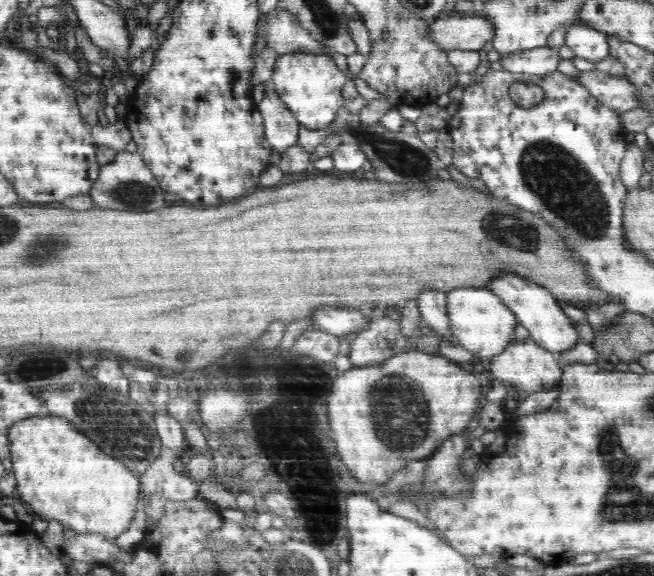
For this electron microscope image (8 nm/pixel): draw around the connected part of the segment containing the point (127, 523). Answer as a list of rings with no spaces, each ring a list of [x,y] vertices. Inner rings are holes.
[[[59,413],[24,418],[8,428],[11,459],[16,478],[16,499],[27,505],[40,519],[56,519],[76,535],[100,535],[115,541],[133,524],[140,500],[139,475],[114,456],[101,451],[84,433],[64,420]]]

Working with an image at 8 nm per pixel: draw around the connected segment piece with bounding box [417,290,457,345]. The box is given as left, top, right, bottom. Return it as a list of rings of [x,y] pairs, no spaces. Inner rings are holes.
[[[426,290],[424,294],[418,296],[417,306],[421,318],[428,323],[431,330],[449,338],[449,340],[452,340],[452,344],[455,345],[457,344],[457,338],[451,334],[449,329],[446,295],[444,292]]]

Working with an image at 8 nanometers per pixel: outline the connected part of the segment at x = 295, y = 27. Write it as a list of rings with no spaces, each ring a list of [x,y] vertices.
[[[274,9],[260,17],[258,36],[266,41],[266,47],[277,55],[298,52],[312,52],[327,55],[328,48],[318,43],[314,37],[304,30],[296,17],[286,11]]]

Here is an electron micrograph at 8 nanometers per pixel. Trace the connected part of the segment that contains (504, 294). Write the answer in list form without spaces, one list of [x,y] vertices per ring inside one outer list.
[[[500,274],[486,286],[494,294],[502,298],[502,303],[517,316],[517,321],[529,330],[531,339],[546,350],[561,353],[572,348],[579,340],[575,323],[570,320],[555,296],[538,284],[520,284],[520,276],[516,274]]]

